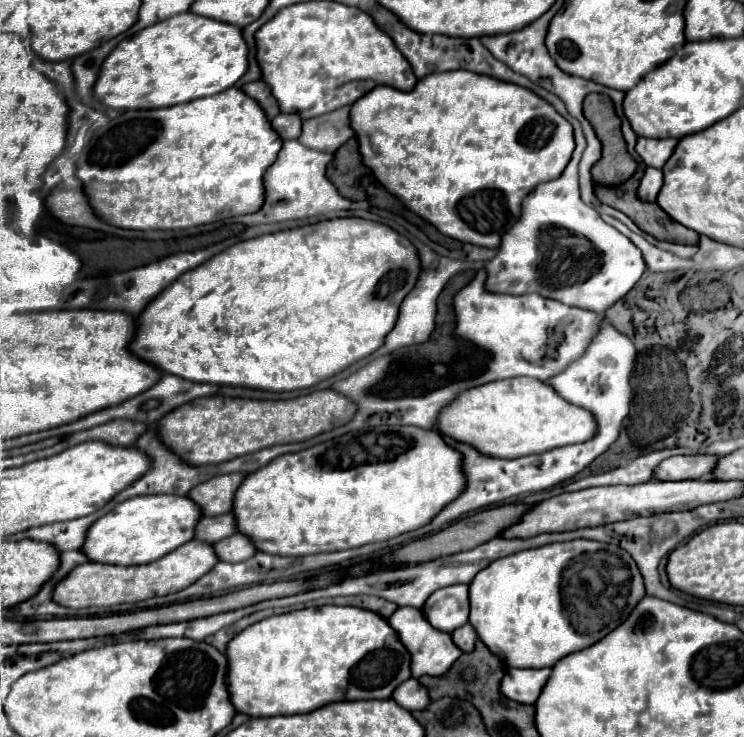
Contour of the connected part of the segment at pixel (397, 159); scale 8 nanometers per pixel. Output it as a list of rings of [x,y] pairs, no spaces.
[[[469,70],[429,74],[411,92],[377,86],[351,106],[351,124],[363,162],[409,210],[461,242],[499,248],[503,234],[521,218],[523,200],[543,182],[561,176],[575,150],[573,126],[529,88]]]

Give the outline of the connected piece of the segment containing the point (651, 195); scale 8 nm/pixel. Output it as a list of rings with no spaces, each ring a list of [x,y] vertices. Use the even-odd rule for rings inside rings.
[[[647,168],[639,186],[639,198],[645,202],[655,202],[663,186],[663,172],[657,168]]]

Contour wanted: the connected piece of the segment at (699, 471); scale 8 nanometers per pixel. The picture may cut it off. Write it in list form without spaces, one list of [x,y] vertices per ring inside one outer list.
[[[713,454],[671,456],[655,468],[653,478],[655,480],[701,480],[705,476],[711,476],[717,460],[719,458]]]

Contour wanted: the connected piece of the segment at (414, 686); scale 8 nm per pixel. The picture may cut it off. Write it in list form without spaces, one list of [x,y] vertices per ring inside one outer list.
[[[409,678],[405,680],[405,684],[401,684],[395,692],[393,692],[393,700],[399,702],[403,708],[407,708],[409,712],[415,710],[425,710],[431,704],[429,692],[425,686],[419,684],[417,678]]]

